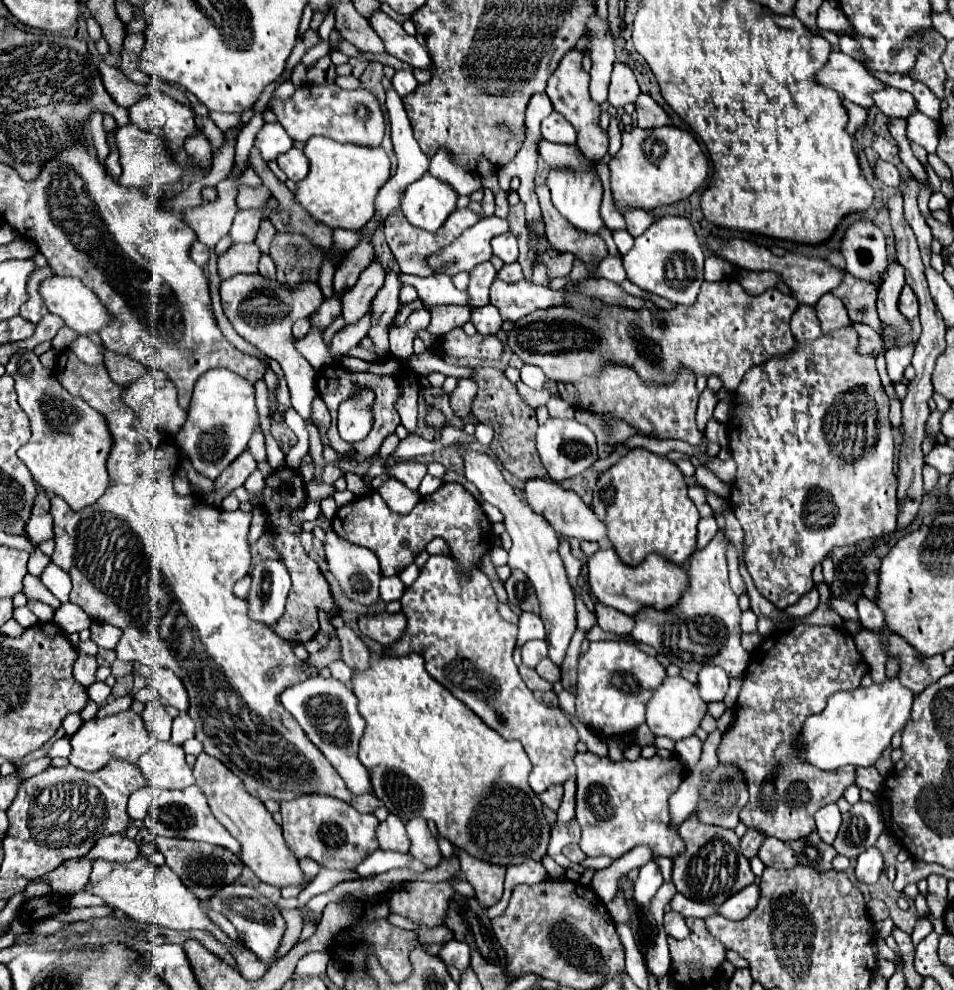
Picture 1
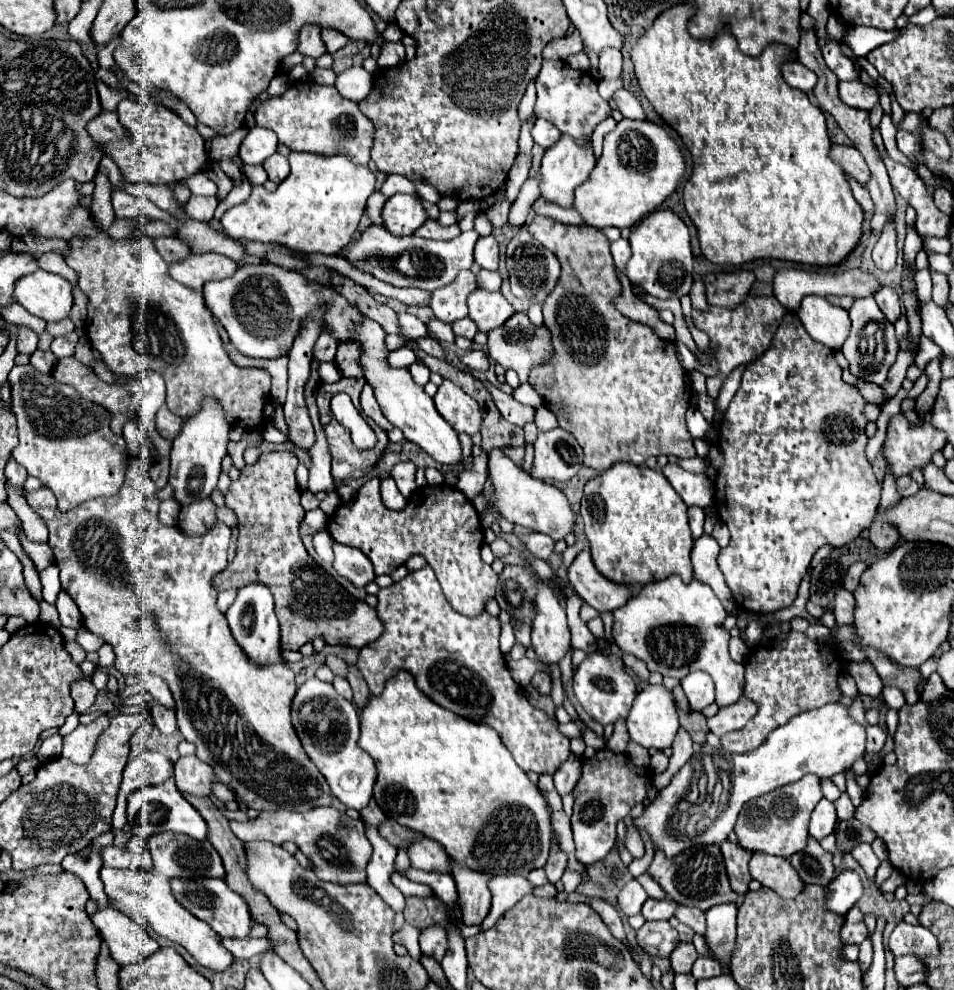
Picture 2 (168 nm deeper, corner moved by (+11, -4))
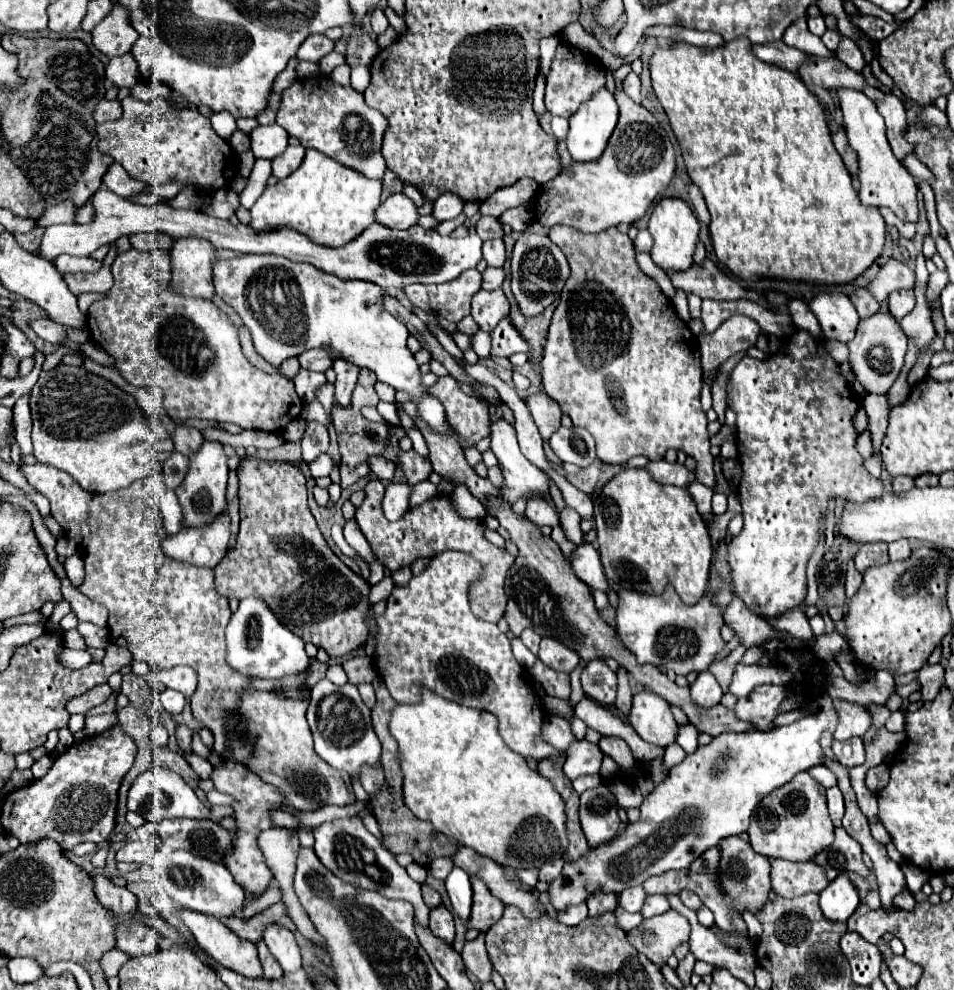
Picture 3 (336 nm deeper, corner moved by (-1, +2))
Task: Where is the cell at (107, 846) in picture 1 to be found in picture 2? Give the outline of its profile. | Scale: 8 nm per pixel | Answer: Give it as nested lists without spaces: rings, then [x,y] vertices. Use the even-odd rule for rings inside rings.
[[[114,845],[102,849],[100,855],[104,861],[104,867],[114,867],[114,869],[128,869],[132,861],[132,853],[128,849],[120,849]]]

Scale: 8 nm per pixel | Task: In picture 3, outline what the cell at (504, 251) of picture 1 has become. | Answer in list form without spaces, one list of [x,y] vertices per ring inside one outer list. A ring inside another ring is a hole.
[[[490,239],[484,241],[484,259],[490,267],[502,267],[506,261],[506,253],[504,253],[504,241],[502,239]]]

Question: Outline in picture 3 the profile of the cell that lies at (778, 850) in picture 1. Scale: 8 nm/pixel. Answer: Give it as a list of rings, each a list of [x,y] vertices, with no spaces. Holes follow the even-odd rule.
[[[772,859],[772,889],[786,897],[798,897],[804,893],[820,893],[830,881],[824,875],[824,869],[814,861],[784,861]]]

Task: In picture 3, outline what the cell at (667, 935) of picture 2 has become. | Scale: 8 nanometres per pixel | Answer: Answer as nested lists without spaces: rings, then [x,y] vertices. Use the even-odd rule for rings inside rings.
[[[666,911],[664,915],[656,915],[644,919],[638,927],[628,933],[628,941],[636,947],[636,951],[644,953],[658,967],[674,955],[674,949],[680,943],[686,943],[690,937],[690,923],[676,911]]]

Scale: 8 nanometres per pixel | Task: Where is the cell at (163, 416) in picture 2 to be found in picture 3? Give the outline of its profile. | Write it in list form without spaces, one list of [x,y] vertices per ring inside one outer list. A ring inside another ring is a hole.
[[[176,425],[174,433],[172,433],[172,441],[174,441],[176,451],[190,457],[198,449],[198,445],[204,441],[204,437],[198,429],[192,429],[192,427],[186,427],[186,425]]]

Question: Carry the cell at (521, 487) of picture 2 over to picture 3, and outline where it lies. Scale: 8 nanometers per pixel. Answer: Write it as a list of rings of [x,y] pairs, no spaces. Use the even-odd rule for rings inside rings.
[[[500,419],[498,423],[492,423],[490,437],[492,437],[492,451],[494,451],[496,459],[498,459],[500,469],[502,469],[504,485],[500,487],[498,495],[488,495],[486,497],[486,513],[494,515],[498,509],[502,509],[504,505],[516,503],[518,499],[524,499],[524,501],[530,501],[530,499],[548,499],[548,495],[550,495],[550,477],[542,469],[538,469],[536,465],[532,465],[522,455],[522,451],[518,447],[518,441],[516,441],[514,427],[510,423],[506,423],[504,419]]]

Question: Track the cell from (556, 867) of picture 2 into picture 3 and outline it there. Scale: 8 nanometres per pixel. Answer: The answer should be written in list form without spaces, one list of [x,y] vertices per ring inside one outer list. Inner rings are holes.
[[[562,857],[544,863],[544,865],[540,867],[540,881],[554,881],[554,879],[560,875],[564,863],[566,863],[566,861],[564,861]]]

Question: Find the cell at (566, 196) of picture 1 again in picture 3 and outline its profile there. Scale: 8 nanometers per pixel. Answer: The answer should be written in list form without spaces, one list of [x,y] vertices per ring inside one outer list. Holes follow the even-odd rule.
[[[606,89],[598,91],[590,101],[586,101],[572,117],[566,145],[574,163],[596,161],[616,127],[618,105],[614,95]]]

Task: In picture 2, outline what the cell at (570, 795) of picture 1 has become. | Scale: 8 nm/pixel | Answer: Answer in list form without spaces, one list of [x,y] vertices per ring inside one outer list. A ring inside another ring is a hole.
[[[572,753],[572,755],[560,765],[560,769],[556,769],[556,773],[554,773],[554,785],[556,785],[556,789],[558,789],[560,795],[568,795],[568,793],[576,787],[576,783],[580,781],[582,763],[584,763],[584,759]]]

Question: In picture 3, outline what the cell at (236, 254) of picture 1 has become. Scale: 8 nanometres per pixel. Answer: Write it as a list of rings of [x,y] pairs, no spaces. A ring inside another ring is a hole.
[[[194,237],[176,239],[172,261],[172,285],[184,295],[206,297],[214,295],[212,285],[212,265],[216,263],[216,251],[208,241],[198,241]]]

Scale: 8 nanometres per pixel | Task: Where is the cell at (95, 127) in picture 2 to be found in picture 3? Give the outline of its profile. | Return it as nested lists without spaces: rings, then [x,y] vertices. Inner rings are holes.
[[[100,101],[96,105],[96,111],[94,111],[94,121],[96,123],[104,123],[104,121],[116,121],[122,117],[122,105],[120,101]]]

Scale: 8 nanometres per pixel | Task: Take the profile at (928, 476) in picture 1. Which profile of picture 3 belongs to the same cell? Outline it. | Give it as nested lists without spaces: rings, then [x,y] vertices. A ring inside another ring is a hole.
[[[894,477],[892,485],[894,485],[894,491],[896,491],[896,493],[904,493],[904,491],[910,491],[910,489],[916,487],[914,481],[916,481],[916,479],[912,479],[912,477]]]

